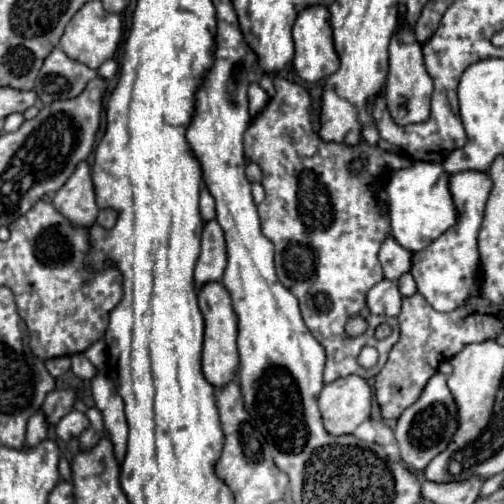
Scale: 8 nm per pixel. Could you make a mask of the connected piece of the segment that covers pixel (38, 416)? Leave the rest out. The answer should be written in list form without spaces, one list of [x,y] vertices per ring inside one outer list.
[[[36,412],[30,420],[28,420],[28,430],[26,430],[26,444],[28,446],[36,446],[40,440],[46,438],[48,432],[48,424],[46,424],[46,416],[44,412]]]

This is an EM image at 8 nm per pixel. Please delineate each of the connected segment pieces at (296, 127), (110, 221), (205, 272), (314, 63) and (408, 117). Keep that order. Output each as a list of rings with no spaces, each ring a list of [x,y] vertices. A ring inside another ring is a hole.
[[[274,76],[274,86],[276,86],[276,96],[268,102],[264,112],[252,120],[250,128],[244,134],[244,152],[246,158],[256,162],[262,172],[262,186],[266,190],[264,202],[258,206],[258,214],[262,220],[262,234],[274,244],[274,264],[276,264],[276,274],[278,280],[298,298],[300,302],[300,312],[310,328],[312,336],[324,346],[326,350],[326,368],[324,368],[324,382],[334,382],[342,376],[358,374],[362,378],[372,378],[376,376],[386,358],[390,348],[398,342],[398,320],[388,318],[388,316],[376,316],[368,310],[366,306],[366,294],[372,286],[376,286],[382,276],[382,268],[378,262],[378,250],[380,244],[390,236],[390,218],[388,212],[382,212],[382,204],[378,198],[378,178],[384,174],[384,178],[400,168],[408,168],[412,162],[404,156],[386,152],[378,146],[370,146],[366,140],[360,140],[358,146],[348,146],[342,142],[326,142],[318,136],[320,132],[320,118],[312,108],[312,98],[306,88],[292,84],[280,76]],[[364,156],[368,158],[368,164],[352,174],[348,170],[348,164],[352,158]],[[360,314],[366,322],[368,328],[360,336],[348,336],[346,334],[346,322],[350,316]],[[378,324],[390,324],[392,334],[386,340],[376,340],[374,338],[374,328]],[[364,346],[374,346],[380,352],[380,360],[374,368],[364,370],[358,366],[356,358],[358,352]]]
[[[106,208],[106,210],[100,210],[96,224],[100,224],[102,228],[112,228],[116,224],[116,218],[118,218],[118,212],[112,208]]]
[[[216,220],[206,222],[202,234],[202,252],[194,268],[194,288],[200,290],[210,282],[222,282],[226,268],[224,232]]]
[[[308,6],[304,8],[296,22],[294,22],[294,30],[292,30],[292,38],[294,38],[294,46],[296,46],[296,54],[294,54],[294,70],[296,74],[304,80],[304,82],[318,82],[328,78],[330,74],[334,74],[340,66],[338,54],[334,50],[334,40],[332,40],[332,26],[330,26],[330,12],[324,6]]]
[[[402,24],[389,44],[388,72],[386,77],[386,100],[390,116],[396,124],[406,126],[414,122],[424,122],[430,116],[430,96],[432,96],[432,78],[424,68],[422,46],[414,36],[410,24]]]

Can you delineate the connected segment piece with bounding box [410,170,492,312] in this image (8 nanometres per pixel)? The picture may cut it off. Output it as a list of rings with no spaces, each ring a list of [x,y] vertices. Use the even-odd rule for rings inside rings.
[[[460,172],[450,176],[450,192],[458,208],[458,222],[436,238],[428,248],[412,252],[410,274],[418,286],[418,292],[430,302],[438,312],[452,312],[462,306],[474,292],[474,274],[478,270],[478,232],[482,226],[484,206],[490,194],[492,182],[484,172]]]

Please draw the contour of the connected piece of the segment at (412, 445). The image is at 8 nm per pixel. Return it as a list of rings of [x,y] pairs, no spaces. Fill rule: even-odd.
[[[436,372],[428,380],[428,384],[426,384],[422,396],[416,400],[416,404],[412,404],[410,408],[406,408],[402,412],[402,416],[398,418],[396,430],[394,430],[394,436],[400,446],[400,456],[402,456],[404,464],[408,466],[408,470],[414,470],[414,472],[424,470],[428,466],[428,462],[448,446],[456,428],[458,428],[456,408],[454,408],[450,390],[446,386],[446,376]]]

